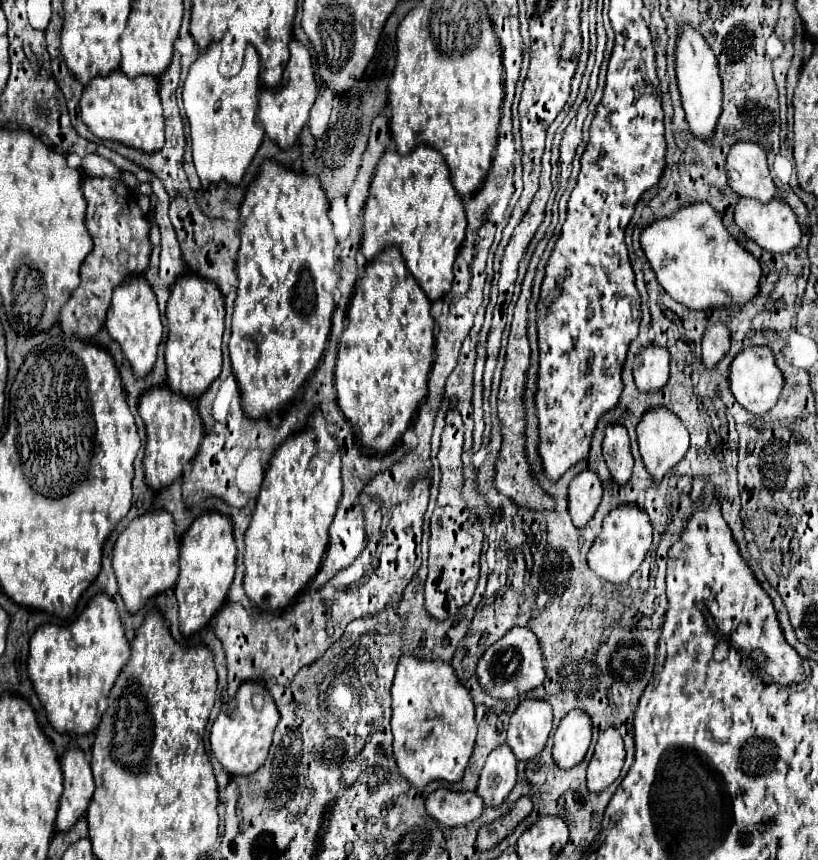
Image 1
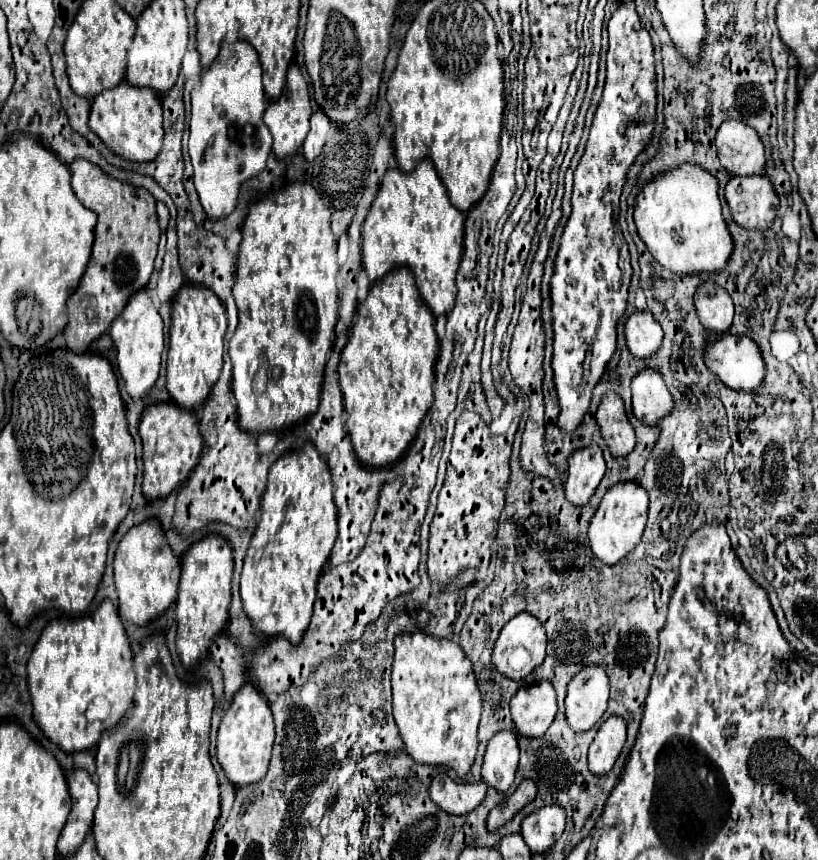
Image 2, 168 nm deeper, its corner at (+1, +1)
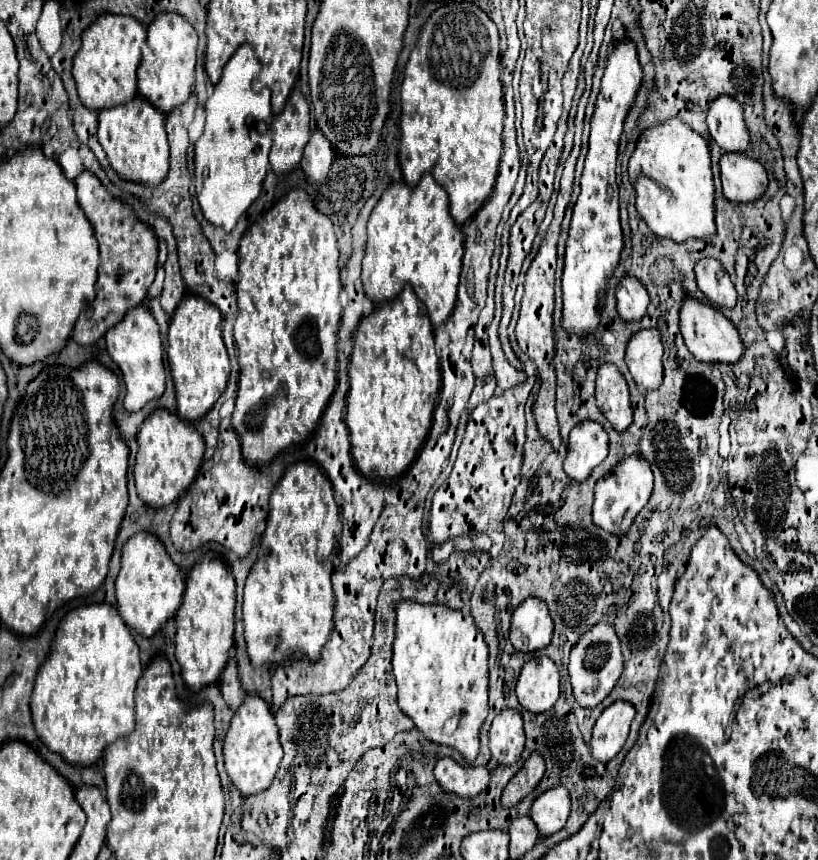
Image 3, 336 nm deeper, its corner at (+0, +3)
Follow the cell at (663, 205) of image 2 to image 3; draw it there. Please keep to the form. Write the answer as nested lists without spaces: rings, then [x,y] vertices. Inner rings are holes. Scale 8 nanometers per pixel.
[[[669,120],[643,132],[629,160],[629,180],[637,192],[637,212],[655,236],[675,244],[715,238],[715,184],[709,146],[687,124]]]

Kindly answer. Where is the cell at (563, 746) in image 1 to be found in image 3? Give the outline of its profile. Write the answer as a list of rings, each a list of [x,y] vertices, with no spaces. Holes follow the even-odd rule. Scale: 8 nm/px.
[[[597,624],[589,632],[585,632],[571,652],[567,670],[577,704],[583,708],[595,708],[597,704],[601,704],[611,694],[623,672],[623,656],[615,630],[609,624]]]

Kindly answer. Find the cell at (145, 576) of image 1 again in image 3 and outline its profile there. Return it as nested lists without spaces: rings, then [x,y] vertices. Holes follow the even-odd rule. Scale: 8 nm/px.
[[[137,532],[121,550],[121,572],[115,582],[117,608],[125,624],[143,636],[153,636],[175,616],[185,590],[185,574],[167,554],[161,540],[151,532]]]

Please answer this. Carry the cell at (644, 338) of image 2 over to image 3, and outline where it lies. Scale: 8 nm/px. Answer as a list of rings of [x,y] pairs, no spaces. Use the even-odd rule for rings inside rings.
[[[625,276],[623,282],[617,286],[617,312],[627,322],[641,322],[647,316],[649,308],[649,294],[643,284],[633,278]]]

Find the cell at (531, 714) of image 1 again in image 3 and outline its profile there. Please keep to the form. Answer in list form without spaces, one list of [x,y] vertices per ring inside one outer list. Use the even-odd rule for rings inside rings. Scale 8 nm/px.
[[[549,658],[527,662],[515,688],[519,704],[533,714],[547,712],[559,698],[559,678],[559,670]]]

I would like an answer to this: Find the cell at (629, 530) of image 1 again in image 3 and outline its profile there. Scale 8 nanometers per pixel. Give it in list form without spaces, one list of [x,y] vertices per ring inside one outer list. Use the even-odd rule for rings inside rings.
[[[639,454],[629,456],[625,462],[617,464],[613,472],[599,480],[595,486],[595,504],[593,504],[593,522],[605,532],[627,532],[637,518],[637,512],[649,502],[653,490],[653,472],[647,460]]]

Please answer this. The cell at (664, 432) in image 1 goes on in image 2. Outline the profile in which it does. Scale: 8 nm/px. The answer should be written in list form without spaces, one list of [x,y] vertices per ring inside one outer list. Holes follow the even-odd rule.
[[[644,368],[632,378],[632,408],[634,408],[634,416],[646,424],[658,424],[660,418],[664,418],[664,414],[672,412],[672,396],[658,370]]]

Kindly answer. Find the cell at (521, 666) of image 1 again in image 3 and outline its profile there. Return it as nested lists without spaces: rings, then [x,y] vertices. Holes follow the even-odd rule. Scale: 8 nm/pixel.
[[[527,598],[511,618],[509,640],[519,652],[537,652],[551,642],[553,620],[547,604],[537,598]]]

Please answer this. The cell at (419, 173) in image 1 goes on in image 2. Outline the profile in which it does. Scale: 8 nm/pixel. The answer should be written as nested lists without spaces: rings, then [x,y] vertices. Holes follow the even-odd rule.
[[[422,160],[412,172],[400,172],[398,168],[390,168],[380,184],[380,190],[372,202],[372,208],[362,224],[362,264],[370,282],[376,282],[388,274],[392,268],[406,266],[420,290],[422,300],[430,308],[434,316],[448,314],[456,300],[456,270],[464,250],[464,214],[450,204],[450,198],[440,182],[432,162]]]

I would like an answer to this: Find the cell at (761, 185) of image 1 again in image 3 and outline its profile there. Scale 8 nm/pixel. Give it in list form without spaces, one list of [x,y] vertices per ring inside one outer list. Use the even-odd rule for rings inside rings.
[[[719,96],[711,102],[707,114],[707,126],[711,140],[715,140],[723,152],[747,152],[751,138],[743,120],[743,108],[729,96]]]

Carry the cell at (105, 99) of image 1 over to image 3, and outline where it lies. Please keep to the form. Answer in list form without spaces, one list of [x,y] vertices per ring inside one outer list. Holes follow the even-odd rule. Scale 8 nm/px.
[[[135,96],[125,104],[103,108],[99,112],[97,138],[109,164],[125,180],[137,180],[149,186],[159,184],[169,170],[169,146],[165,134],[165,116],[143,96]]]

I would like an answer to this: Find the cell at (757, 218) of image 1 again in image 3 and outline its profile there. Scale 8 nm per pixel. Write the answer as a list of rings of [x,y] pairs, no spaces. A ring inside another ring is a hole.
[[[723,154],[721,162],[723,196],[733,204],[753,204],[769,186],[765,168],[747,154]]]

